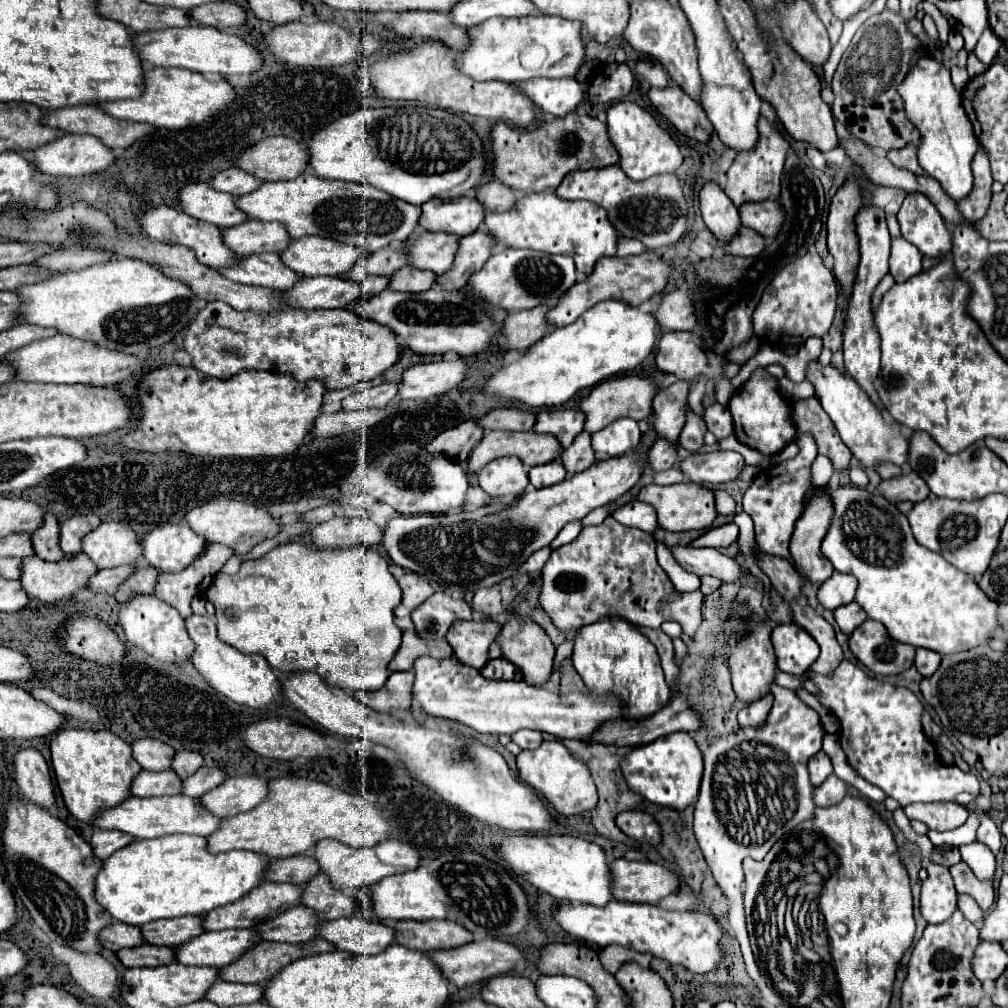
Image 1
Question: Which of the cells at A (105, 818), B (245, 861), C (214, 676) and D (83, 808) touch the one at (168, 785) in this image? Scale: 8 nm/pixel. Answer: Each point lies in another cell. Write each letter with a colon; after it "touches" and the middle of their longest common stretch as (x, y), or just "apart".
A: touches (156, 796)
B: apart
C: apart
D: touches (132, 781)

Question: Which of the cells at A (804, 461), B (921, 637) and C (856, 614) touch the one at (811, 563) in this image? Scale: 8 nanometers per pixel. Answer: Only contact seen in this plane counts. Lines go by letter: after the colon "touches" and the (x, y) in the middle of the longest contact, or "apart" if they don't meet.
A: touches (791, 536)
B: touches (827, 530)
C: apart

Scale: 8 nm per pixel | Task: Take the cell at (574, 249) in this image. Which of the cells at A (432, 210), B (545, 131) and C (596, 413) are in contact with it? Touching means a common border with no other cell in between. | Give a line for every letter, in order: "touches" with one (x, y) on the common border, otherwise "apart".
A: touches (483, 219)
B: touches (538, 192)
C: apart

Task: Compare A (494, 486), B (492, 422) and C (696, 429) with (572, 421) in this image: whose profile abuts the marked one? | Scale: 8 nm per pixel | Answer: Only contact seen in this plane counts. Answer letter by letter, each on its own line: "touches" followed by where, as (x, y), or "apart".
A: apart
B: touches (535, 420)
C: apart

